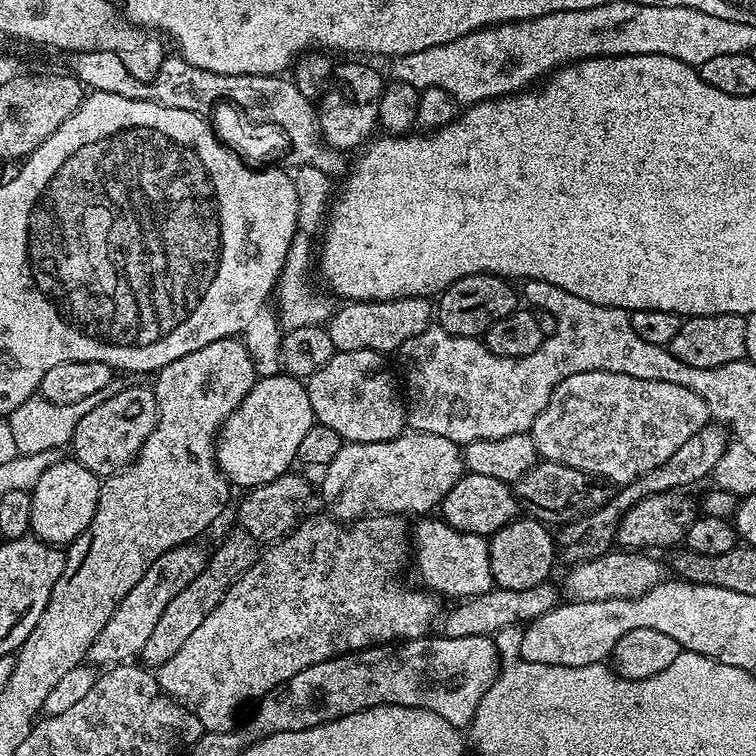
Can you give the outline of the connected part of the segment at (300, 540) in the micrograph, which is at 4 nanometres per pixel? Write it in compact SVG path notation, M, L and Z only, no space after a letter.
M328 514L323 515L312 517L309 515L307 518L301 519L287 536L283 536L281 540L277 540L275 544L265 548L254 562L254 566L250 566L250 570L246 570L246 574L242 574L242 578L238 578L234 582L234 586L230 586L230 590L224 595L222 602L218 602L218 606L214 606L214 610L210 610L210 614L206 614L202 626L198 626L198 630L194 630L194 634L190 634L190 638L186 638L182 650L178 650L178 654L174 654L174 658L170 658L170 662L159 665L158 679L161 689L182 707L192 711L201 722L201 726L207 731L229 731L237 723L236 715L248 703L251 705L253 702L259 702L270 690L274 690L280 684L285 684L290 678L294 678L294 674L298 674L298 670L306 670L306 666L326 662L330 657L338 656L342 652L360 652L363 648L374 648L378 644L419 640L427 637L431 633L428 632L431 628L433 631L442 612L439 604L441 601L431 591L407 592L406 589L399 588L392 581L396 576L396 571L400 568L400 563L404 560L404 555L407 552L409 555L410 552L410 528L404 525L405 517L400 514L377 514L348 523L341 522Z

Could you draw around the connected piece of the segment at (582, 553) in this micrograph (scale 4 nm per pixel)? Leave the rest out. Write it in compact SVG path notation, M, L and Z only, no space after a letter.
M709 422L701 432L690 442L680 446L675 454L662 466L650 470L650 474L642 474L634 482L623 485L620 492L613 495L604 503L604 507L594 513L596 525L592 528L592 540L576 540L572 544L572 560L579 562L591 560L593 556L602 556L613 547L616 540L616 528L620 525L620 520L624 513L628 512L633 504L640 500L645 500L648 496L653 496L659 492L671 492L676 489L687 489L687 484L696 484L699 480L707 481L712 475L714 466L718 466L718 458L728 449L730 443L730 433L725 425Z

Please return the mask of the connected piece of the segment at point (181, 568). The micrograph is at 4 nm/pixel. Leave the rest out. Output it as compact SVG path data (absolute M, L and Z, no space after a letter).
M189 542L166 550L166 554L159 556L148 567L146 574L142 574L142 578L134 586L134 590L130 590L130 594L122 598L114 614L110 614L110 622L102 626L98 638L94 638L94 646L90 646L88 651L88 660L93 665L127 664L135 661L143 653L158 618L162 618L162 610L166 610L172 599L182 594L182 590L186 590L186 586L190 586L190 582L194 582L198 574L202 574L206 563L206 552L203 552L198 545L199 543Z

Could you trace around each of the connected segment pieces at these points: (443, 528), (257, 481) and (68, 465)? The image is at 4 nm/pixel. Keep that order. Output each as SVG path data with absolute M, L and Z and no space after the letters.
M424 518L414 528L414 556L420 580L425 589L452 598L467 598L486 594L494 586L490 574L488 540L478 534L454 530L442 518Z
M287 374L261 376L256 385L248 391L246 398L242 398L234 414L230 414L230 418L226 418L226 422L220 426L220 434L216 437L216 464L235 487L237 484L238 487L244 488L243 490L274 482L274 478L285 475L291 469L288 467L292 463L297 463L298 446L313 423L310 398L307 397L307 387L303 379Z
M61 458L38 478L32 487L32 523L30 532L37 540L48 544L67 546L76 540L90 526L94 518L94 510L100 497L101 477L94 475L86 466L82 466L74 458Z

